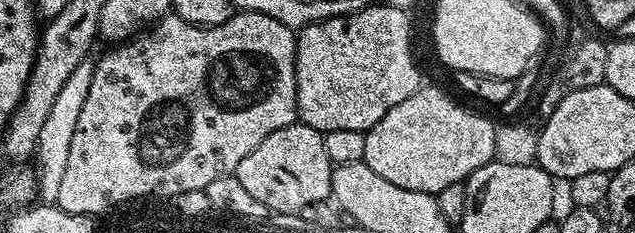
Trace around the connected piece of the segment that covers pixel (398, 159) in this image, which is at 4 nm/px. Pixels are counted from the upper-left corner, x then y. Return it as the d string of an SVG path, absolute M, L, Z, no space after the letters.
M420 87L404 103L396 103L392 111L380 119L370 129L367 129L364 139L364 155L361 161L376 175L388 179L388 183L396 183L396 187L404 187L408 191L437 194L444 191L444 187L452 187L452 183L463 183L480 167L495 160L494 148L496 147L495 122L488 118L457 105L446 93L438 89Z

